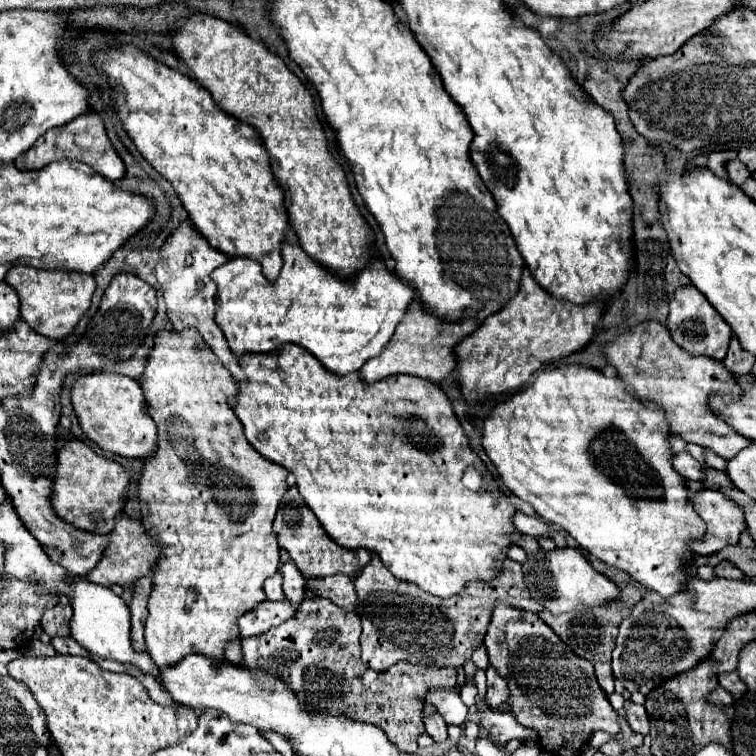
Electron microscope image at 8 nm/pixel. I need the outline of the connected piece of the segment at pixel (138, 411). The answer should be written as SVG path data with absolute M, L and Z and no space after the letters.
M91 373L75 381L71 389L71 405L83 433L101 449L121 457L151 457L157 449L155 421L147 413L147 403L139 383L119 373Z

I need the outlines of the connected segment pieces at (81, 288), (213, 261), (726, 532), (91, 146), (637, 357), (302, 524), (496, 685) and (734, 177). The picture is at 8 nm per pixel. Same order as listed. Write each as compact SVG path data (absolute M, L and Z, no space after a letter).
M15 265L5 275L5 281L11 287L15 287L17 293L19 293L19 299L21 299L21 319L31 329L35 329L37 333L41 333L41 335L45 335L49 339L65 339L67 335L71 335L71 331L75 329L79 319L83 317L83 313L91 305L91 297L95 293L95 279L93 279L93 275L67 273L69 279L65 279L61 283L53 283L53 281L47 281L47 279L39 281L33 275L27 275L27 271L37 273L33 267Z
M181 221L179 227L165 239L165 243L159 249L159 263L155 267L155 277L163 289L163 299L167 303L167 317L171 319L173 329L175 331L183 331L187 327L197 329L205 345L211 347L211 351L225 365L225 369L233 375L233 379L245 381L245 373L241 373L237 357L229 351L229 345L225 343L225 335L215 323L217 287L211 279L211 273L223 263L227 263L227 255L213 249L189 221Z
M701 489L697 491L695 499L693 499L695 511L697 515L705 521L707 531L701 539L689 539L689 547L693 553L697 555L713 555L717 551L721 551L725 545L735 545L739 541L739 533L745 529L745 521L743 521L743 513L741 507L737 507L727 495L721 495L719 491L709 491L709 489Z
M87 111L79 117L75 117L67 125L61 125L57 129L49 129L45 135L41 135L37 139L37 143L29 151L25 151L23 155L19 155L15 159L15 167L21 171L33 171L33 169L47 167L49 163L59 161L59 159L81 161L81 163L93 167L93 171L97 171L99 175L103 175L109 181L119 181L125 175L125 165L123 165L121 157L117 155L117 151L113 149L113 145L109 143L101 117L93 111Z
M639 323L637 327L617 335L609 345L603 347L607 361L617 369L617 377L631 387L635 397L651 399L657 403L667 417L669 431L685 439L687 443L697 443L701 447L713 449L723 459L731 459L749 445L749 439L733 431L725 421L717 419L707 407L707 395L719 391L725 397L739 395L739 387L731 371L723 367L721 361L703 355L691 355L673 343L669 329L661 323Z
M293 487L285 493L285 503L279 505L273 529L279 537L279 545L289 553L291 561L299 567L303 577L327 577L333 573L345 573L353 577L361 567L369 563L371 553L367 549L345 549L339 543L335 543L325 533L325 529L321 527L313 511L305 503L297 503L297 501L299 501L299 493Z
M491 665L487 667L487 701L491 707L497 707L509 699L509 685L507 681L493 669Z
M733 159L733 161L727 163L727 173L729 173L729 179L731 179L733 183L737 183L737 185L745 183L745 179L751 177L749 169L747 169L745 163L741 163L739 159Z

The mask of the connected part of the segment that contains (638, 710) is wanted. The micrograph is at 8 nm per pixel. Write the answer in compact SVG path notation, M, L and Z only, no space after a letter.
M629 703L627 707L627 713L625 713L625 719L629 723L629 727L641 735L647 735L649 733L649 719L647 719L647 713L645 713L645 707L643 705L635 705L635 703Z

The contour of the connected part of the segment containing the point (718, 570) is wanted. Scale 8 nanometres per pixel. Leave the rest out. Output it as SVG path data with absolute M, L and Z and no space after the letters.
M719 563L717 567L715 567L715 575L717 577L733 577L733 579L741 579L743 577L743 573L733 565L733 563Z

